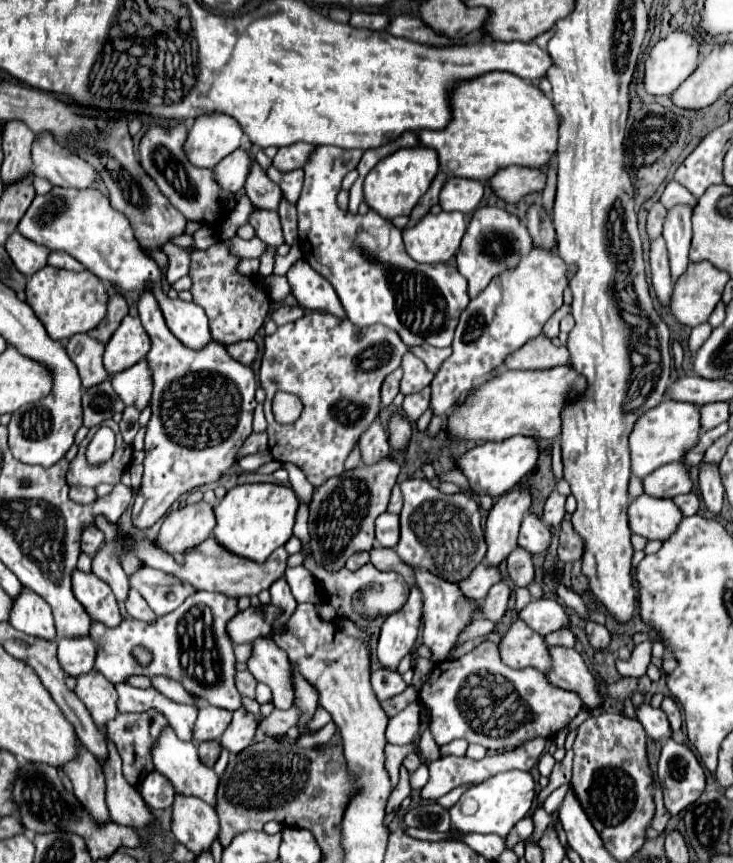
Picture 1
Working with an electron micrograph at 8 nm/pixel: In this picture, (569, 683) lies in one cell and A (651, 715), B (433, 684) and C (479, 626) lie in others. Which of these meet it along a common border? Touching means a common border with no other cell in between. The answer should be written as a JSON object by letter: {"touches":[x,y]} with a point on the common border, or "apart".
{"A":"apart","B":{"touches":[564,688]},"C":"apart"}

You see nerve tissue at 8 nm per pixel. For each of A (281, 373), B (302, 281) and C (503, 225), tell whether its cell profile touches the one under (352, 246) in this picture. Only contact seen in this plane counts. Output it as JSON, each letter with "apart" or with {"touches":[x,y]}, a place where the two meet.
{"A":{"touches":[380,324]},"B":{"touches":[330,284]},"C":{"touches":[463,277]}}

